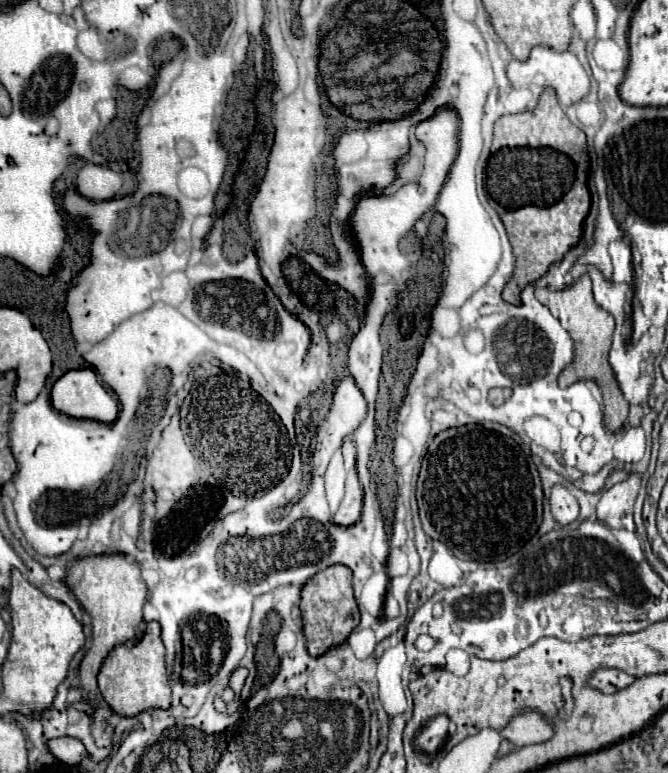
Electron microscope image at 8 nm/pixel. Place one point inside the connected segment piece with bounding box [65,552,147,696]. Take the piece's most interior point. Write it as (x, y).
(110, 588)

